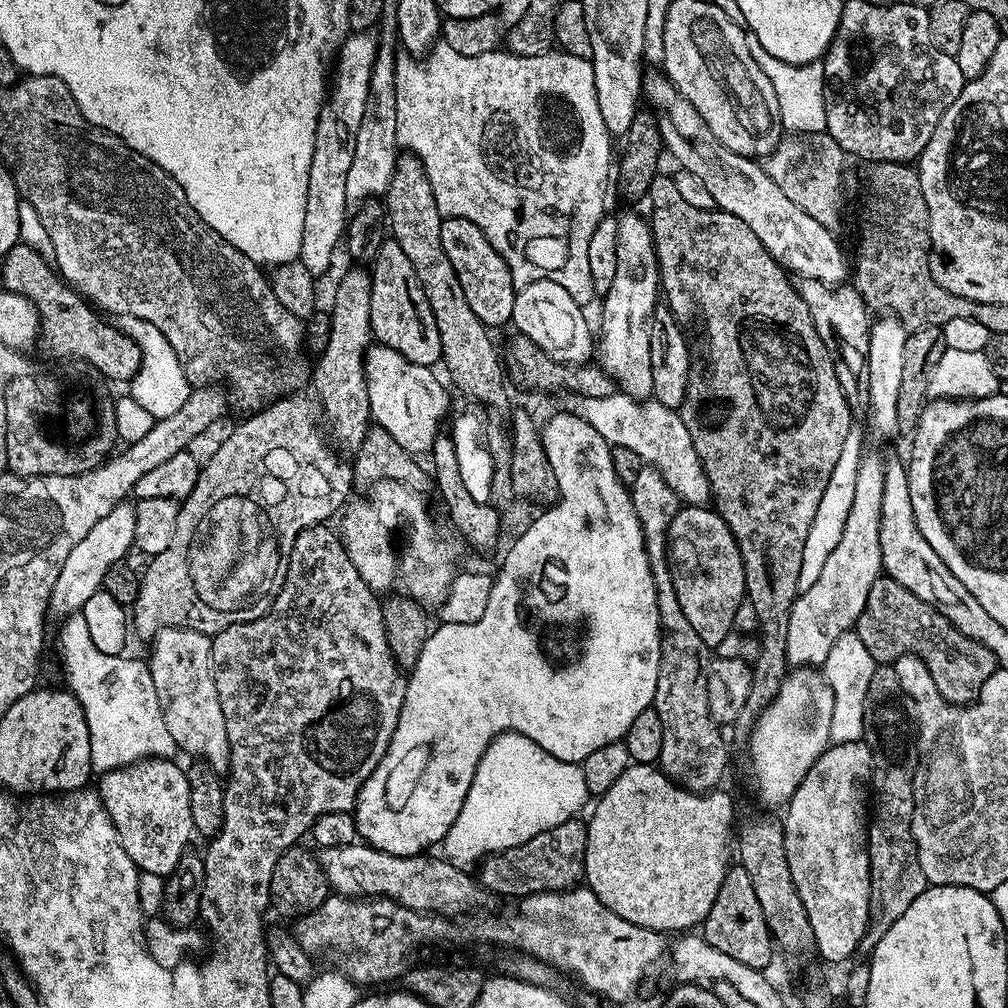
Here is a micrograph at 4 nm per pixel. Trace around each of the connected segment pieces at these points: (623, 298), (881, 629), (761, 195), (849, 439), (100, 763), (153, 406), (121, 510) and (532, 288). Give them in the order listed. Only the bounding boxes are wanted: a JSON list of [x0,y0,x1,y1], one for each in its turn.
[[598,212,661,402],[854,574,998,705],[642,71,850,286],[798,430,861,590],[64,650,178,774],[122,316,190,420],[48,502,136,617],[511,280,594,364]]

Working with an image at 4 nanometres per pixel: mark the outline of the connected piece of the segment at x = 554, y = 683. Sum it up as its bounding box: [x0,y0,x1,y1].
[354,410,660,856]

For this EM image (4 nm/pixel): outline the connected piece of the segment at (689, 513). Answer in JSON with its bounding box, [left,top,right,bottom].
[668,506,746,650]

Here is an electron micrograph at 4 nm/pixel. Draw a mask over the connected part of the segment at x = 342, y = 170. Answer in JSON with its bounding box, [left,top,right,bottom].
[298,32,377,277]

